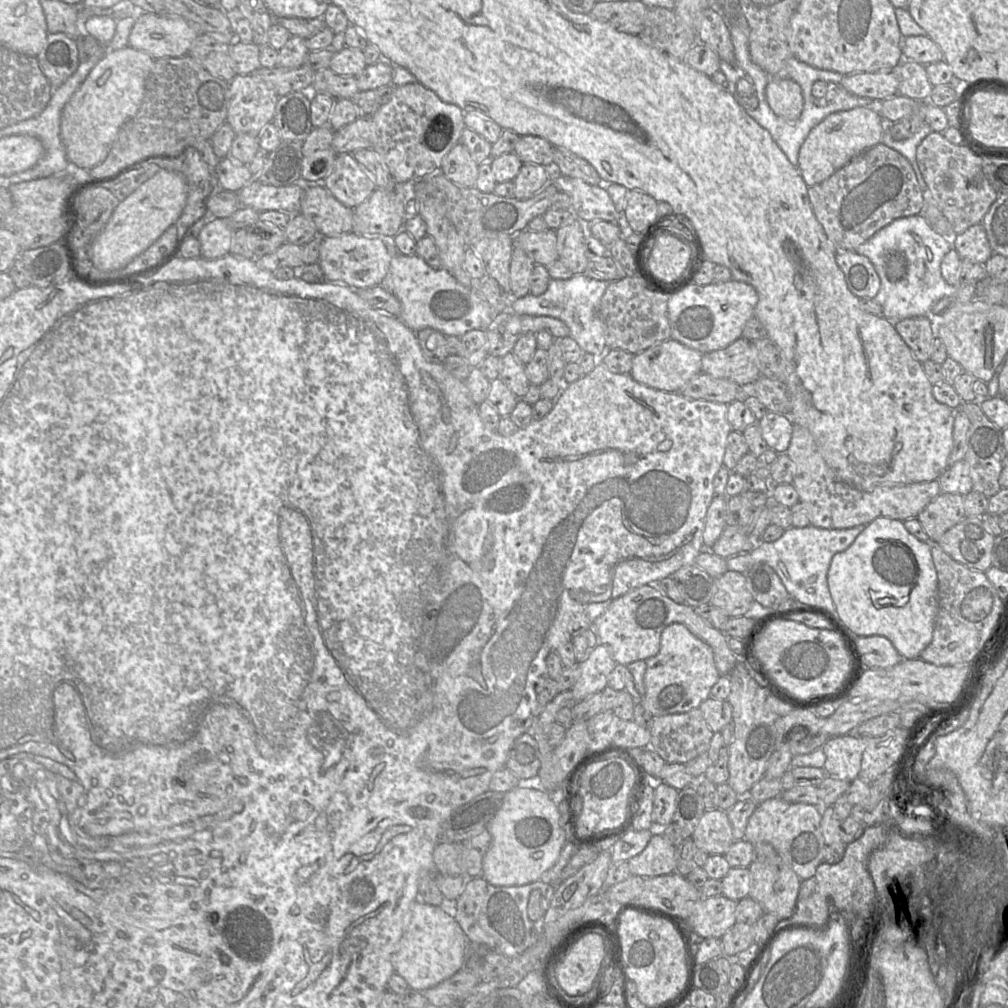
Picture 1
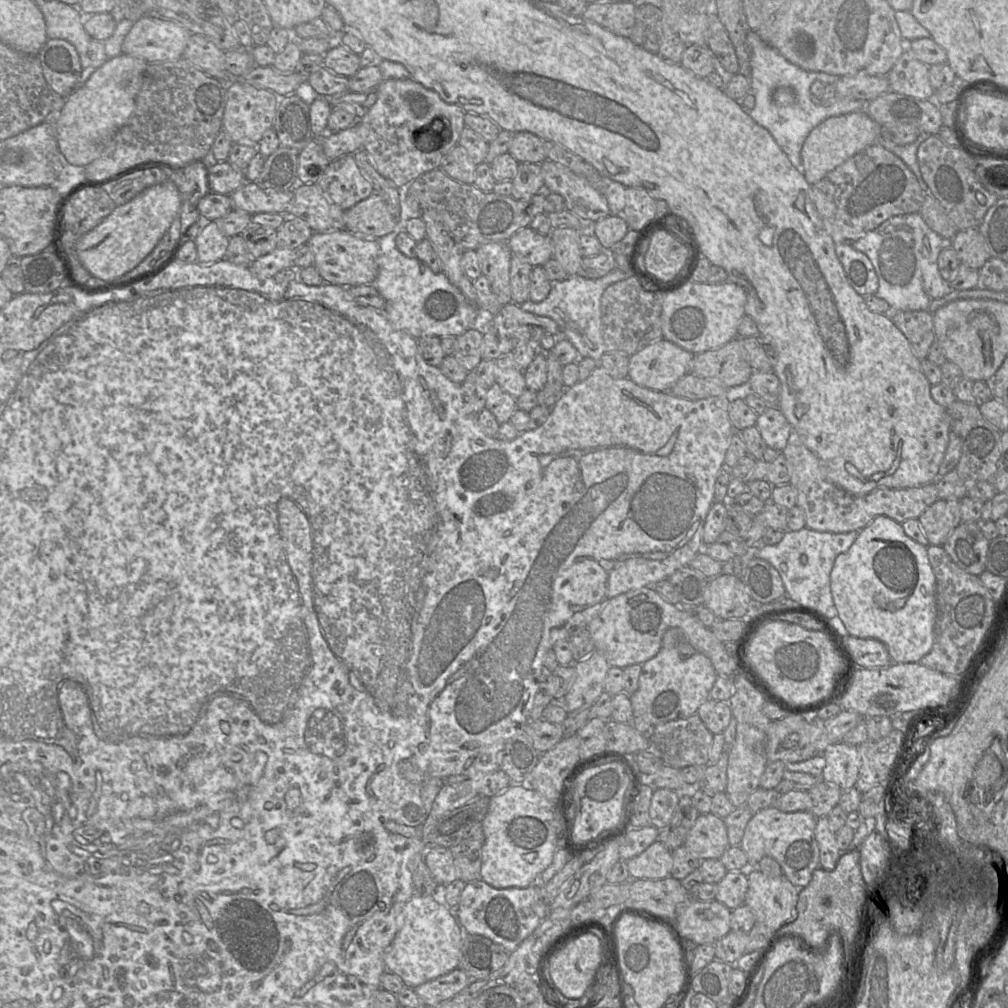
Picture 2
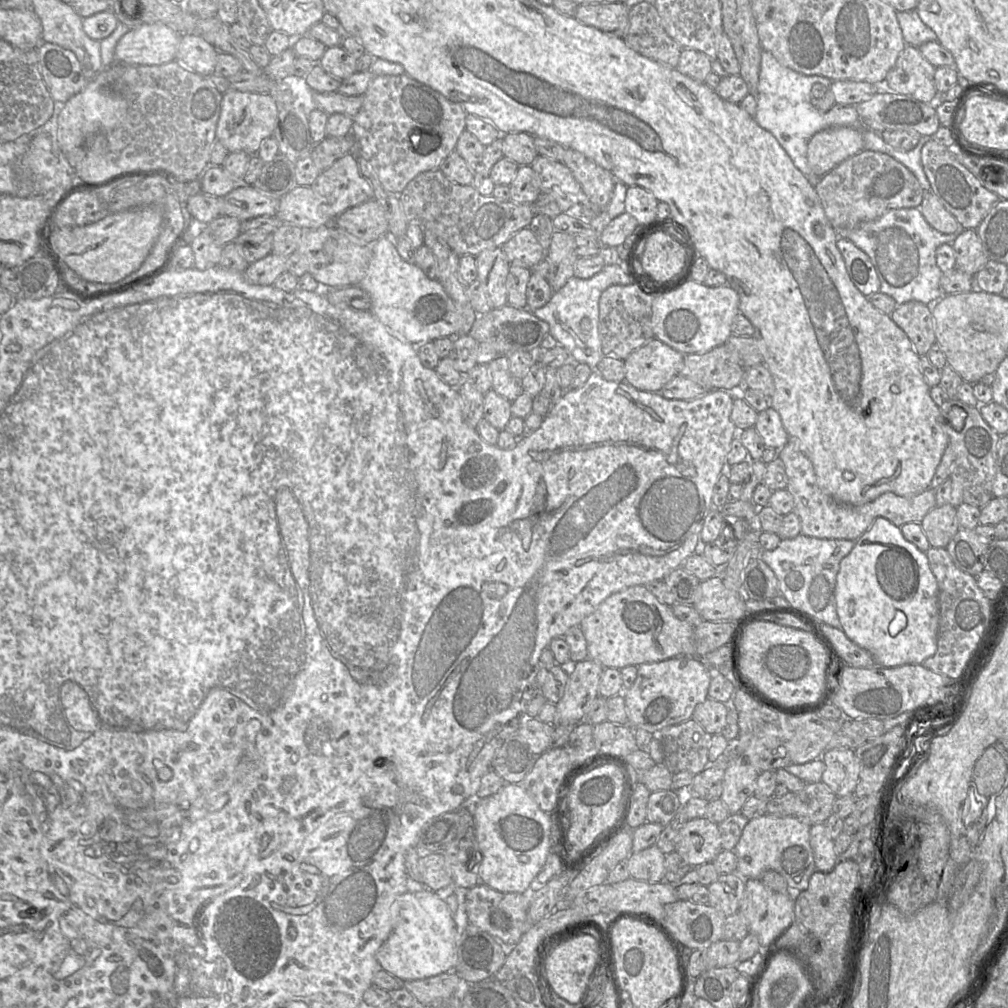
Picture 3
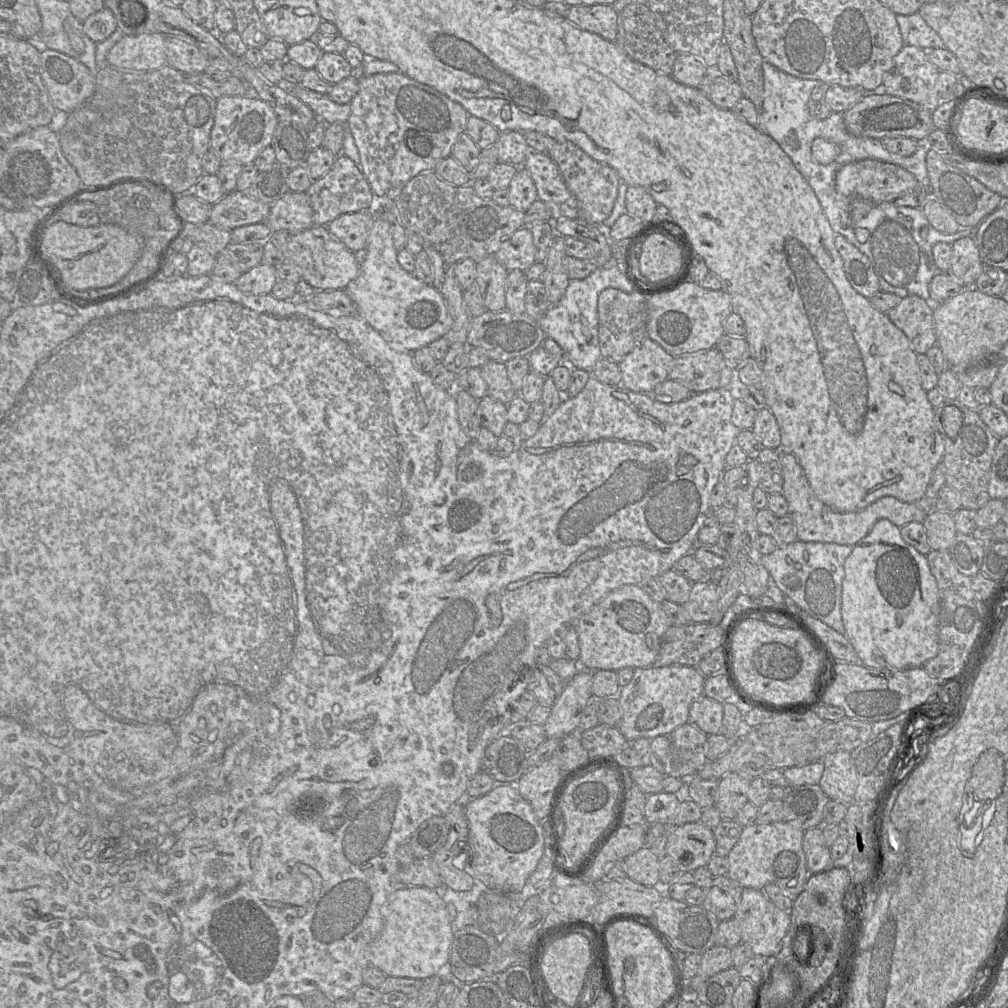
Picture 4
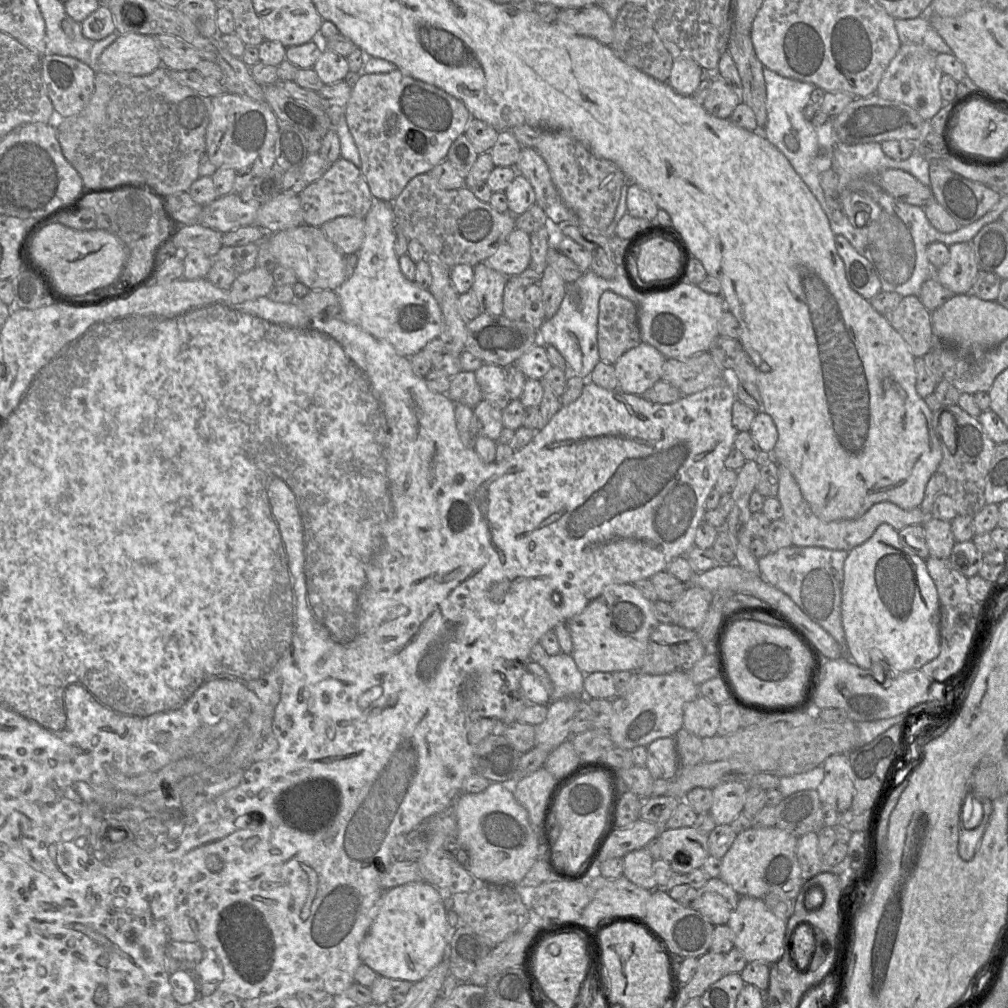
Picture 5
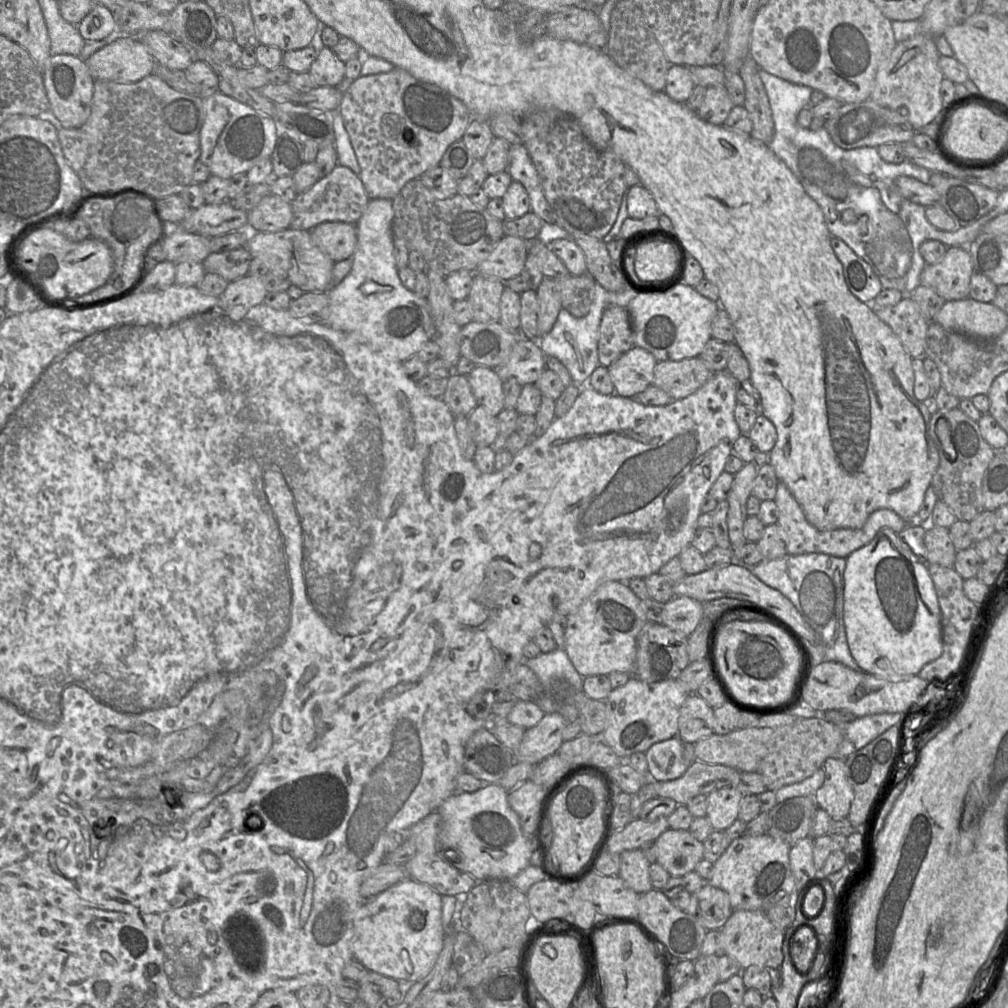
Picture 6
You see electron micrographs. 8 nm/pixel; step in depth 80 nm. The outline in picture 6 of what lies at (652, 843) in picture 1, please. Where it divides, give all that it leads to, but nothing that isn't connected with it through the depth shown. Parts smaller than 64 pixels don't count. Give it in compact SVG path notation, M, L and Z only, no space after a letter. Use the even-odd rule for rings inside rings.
M640 849L625 850L620 853L619 876L637 893L650 891L650 863Z

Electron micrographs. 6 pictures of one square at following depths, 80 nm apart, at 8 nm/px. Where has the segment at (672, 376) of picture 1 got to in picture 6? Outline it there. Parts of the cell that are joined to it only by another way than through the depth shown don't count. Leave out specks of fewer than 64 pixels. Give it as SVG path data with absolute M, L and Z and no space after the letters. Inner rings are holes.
M633 346L608 368L615 394L634 398L653 383L656 358L647 350Z

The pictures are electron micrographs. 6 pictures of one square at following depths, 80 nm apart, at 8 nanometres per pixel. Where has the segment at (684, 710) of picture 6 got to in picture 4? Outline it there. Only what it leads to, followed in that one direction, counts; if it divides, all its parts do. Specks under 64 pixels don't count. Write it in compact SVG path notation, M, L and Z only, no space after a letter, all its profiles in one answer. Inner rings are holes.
M702 696L689 708L689 723L707 735L719 734L723 721L723 703Z

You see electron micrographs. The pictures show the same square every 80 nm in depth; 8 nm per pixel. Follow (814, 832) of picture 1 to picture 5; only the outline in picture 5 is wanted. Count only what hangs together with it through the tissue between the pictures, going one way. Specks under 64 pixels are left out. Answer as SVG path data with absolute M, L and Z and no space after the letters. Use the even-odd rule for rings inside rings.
M778 827L749 828L739 833L733 844L721 859L720 876L739 896L763 899L767 894L774 893L789 899L796 899L804 881L797 858L799 837Z

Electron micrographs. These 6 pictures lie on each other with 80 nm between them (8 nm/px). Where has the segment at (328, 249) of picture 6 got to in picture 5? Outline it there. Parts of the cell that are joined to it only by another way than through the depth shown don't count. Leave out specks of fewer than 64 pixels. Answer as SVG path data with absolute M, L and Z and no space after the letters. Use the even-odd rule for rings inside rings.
M354 216L336 217L324 223L321 229L345 256L357 254L364 240L364 218Z

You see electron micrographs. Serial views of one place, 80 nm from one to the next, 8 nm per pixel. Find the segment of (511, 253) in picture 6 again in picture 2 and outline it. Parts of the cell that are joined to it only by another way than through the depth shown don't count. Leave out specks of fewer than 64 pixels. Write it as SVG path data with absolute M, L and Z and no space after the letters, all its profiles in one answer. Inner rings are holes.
M530 227L518 230L507 242L512 256L517 256L533 267L543 266L553 257L553 242Z

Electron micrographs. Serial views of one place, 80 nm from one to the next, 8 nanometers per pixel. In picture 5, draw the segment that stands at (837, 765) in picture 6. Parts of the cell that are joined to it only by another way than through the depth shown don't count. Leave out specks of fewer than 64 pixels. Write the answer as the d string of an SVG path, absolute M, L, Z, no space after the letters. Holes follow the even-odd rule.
M833 754L823 762L824 779L817 788L823 804L843 813L851 808L855 788L848 754Z

